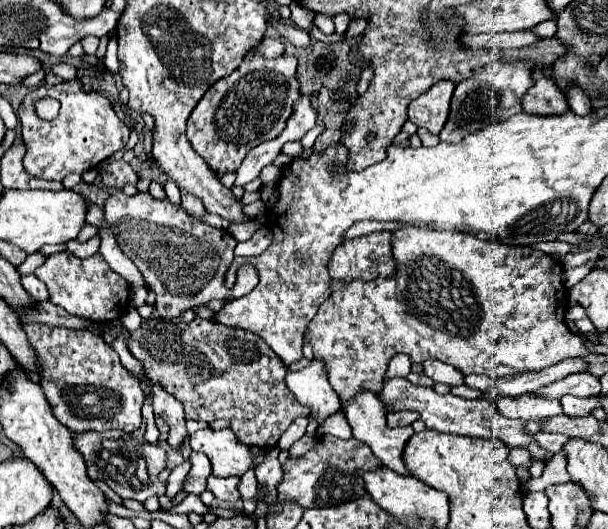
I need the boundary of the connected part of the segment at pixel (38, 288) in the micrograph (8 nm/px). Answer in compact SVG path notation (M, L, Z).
M27 274L21 278L21 284L23 288L27 290L27 294L31 298L35 298L37 302L43 302L43 300L49 300L49 294L47 294L47 286L35 276L35 274Z

